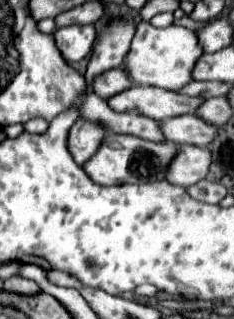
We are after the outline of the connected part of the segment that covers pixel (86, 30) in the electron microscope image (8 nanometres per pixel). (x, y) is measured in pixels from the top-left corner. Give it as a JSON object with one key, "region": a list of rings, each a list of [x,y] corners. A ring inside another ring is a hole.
{"region":[[[91,23],[69,25],[63,29],[57,29],[53,33],[53,37],[55,37],[57,49],[61,51],[63,59],[67,63],[75,63],[75,61],[85,59],[91,53],[93,43],[97,39],[97,31],[95,31],[95,25],[91,25]]]}

